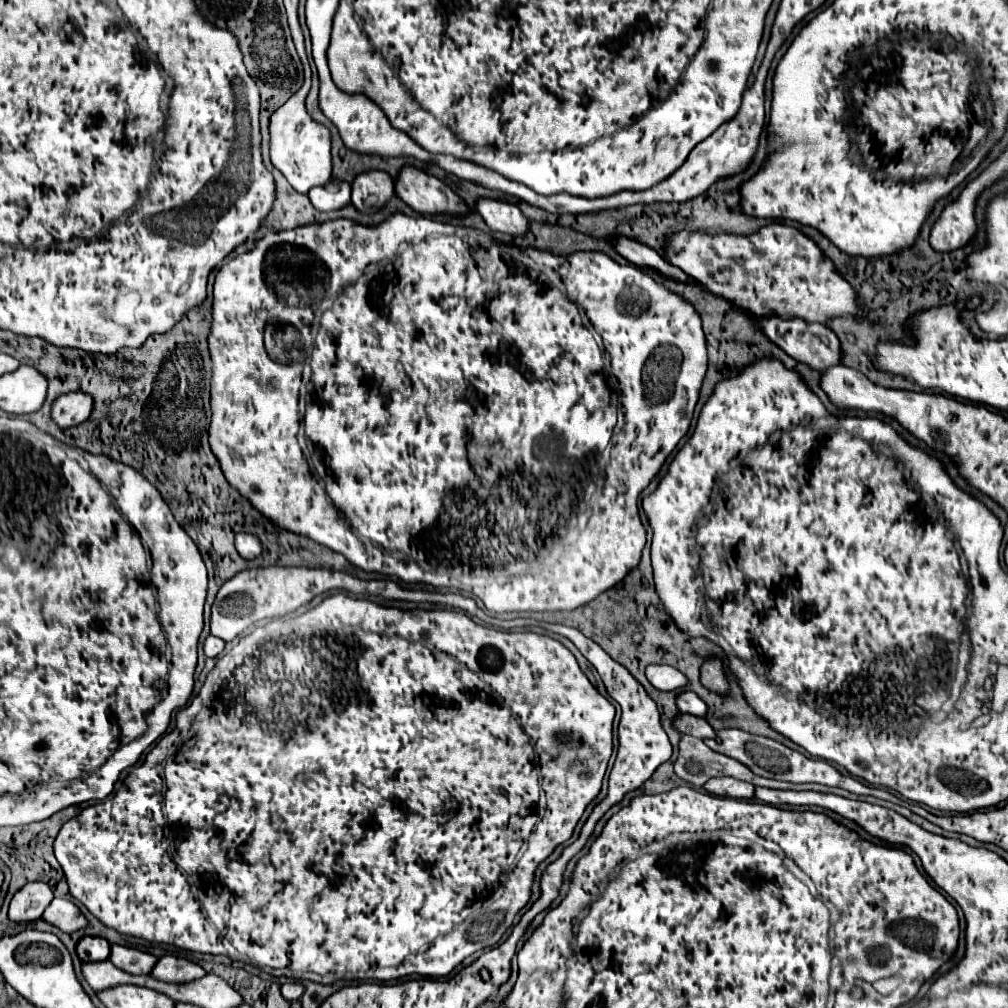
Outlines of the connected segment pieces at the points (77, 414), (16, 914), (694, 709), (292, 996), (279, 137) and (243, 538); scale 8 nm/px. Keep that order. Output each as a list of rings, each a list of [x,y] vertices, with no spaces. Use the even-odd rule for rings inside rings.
[[[83,392],[63,394],[51,404],[51,420],[59,428],[71,428],[85,422],[91,414],[91,408],[93,400],[89,400],[89,396],[85,396]]]
[[[29,882],[11,898],[9,918],[15,922],[33,922],[43,916],[43,910],[51,900],[53,892],[47,884]]]
[[[681,692],[677,696],[677,708],[695,716],[705,716],[705,702],[695,692]]]
[[[287,982],[281,986],[281,994],[287,998],[287,1000],[299,1000],[303,996],[305,988],[301,982]]]
[[[299,90],[299,94],[295,94],[295,100],[287,100],[281,108],[277,108],[271,114],[269,120],[269,156],[271,156],[271,164],[287,178],[287,182],[301,194],[307,194],[313,186],[325,186],[331,180],[331,134],[323,124],[317,124],[305,110],[305,96],[307,90]]]
[[[237,534],[235,536],[235,548],[241,554],[241,558],[245,558],[245,560],[253,560],[261,554],[261,544],[251,534]]]

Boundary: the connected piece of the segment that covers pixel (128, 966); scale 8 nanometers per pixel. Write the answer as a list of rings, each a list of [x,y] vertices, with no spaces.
[[[113,944],[111,946],[111,954],[109,954],[109,960],[129,972],[129,974],[149,974],[153,964],[157,962],[157,958],[153,954],[147,954],[147,952],[141,952],[137,948],[127,948],[127,946],[119,946],[119,944]]]

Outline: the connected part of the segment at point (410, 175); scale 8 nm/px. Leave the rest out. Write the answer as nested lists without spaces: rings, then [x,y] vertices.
[[[415,166],[399,170],[395,192],[419,214],[467,214],[467,206],[445,182]]]

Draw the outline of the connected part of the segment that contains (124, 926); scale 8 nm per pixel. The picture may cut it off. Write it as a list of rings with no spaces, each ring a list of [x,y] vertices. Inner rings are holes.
[[[333,594],[333,596],[327,596],[327,598],[325,598],[325,600],[323,600],[323,602],[321,602],[321,604],[317,604],[317,606],[315,606],[315,608],[311,608],[311,610],[307,610],[307,612],[305,612],[305,614],[301,614],[301,616],[295,616],[295,618],[285,618],[285,620],[273,620],[273,622],[269,622],[269,624],[265,624],[265,626],[261,626],[261,628],[255,628],[255,630],[253,630],[253,632],[251,632],[251,634],[247,634],[247,636],[243,636],[243,638],[241,638],[241,640],[239,640],[239,644],[237,644],[237,646],[235,646],[235,648],[233,648],[233,650],[231,650],[231,652],[229,652],[229,654],[225,654],[225,656],[221,656],[221,658],[219,658],[219,660],[217,660],[217,664],[215,664],[215,668],[213,668],[213,670],[211,670],[211,672],[209,672],[209,674],[207,674],[207,680],[205,680],[205,684],[203,684],[203,688],[201,688],[201,692],[199,692],[199,694],[197,694],[197,696],[195,696],[195,698],[193,698],[193,700],[191,700],[191,704],[189,704],[189,706],[185,706],[185,708],[181,708],[181,710],[179,710],[179,712],[177,712],[177,722],[175,722],[175,728],[173,728],[173,730],[171,730],[171,732],[167,732],[167,734],[165,734],[165,736],[163,736],[163,738],[161,738],[161,740],[159,740],[159,742],[157,742],[157,744],[155,744],[155,746],[153,746],[153,750],[151,750],[151,752],[149,752],[149,754],[147,754],[147,758],[145,758],[145,762],[143,762],[143,764],[141,764],[141,766],[137,766],[137,768],[133,768],[133,770],[131,770],[131,772],[129,772],[129,776],[127,776],[127,778],[125,778],[125,790],[119,790],[119,792],[115,792],[115,796],[111,796],[111,798],[107,798],[107,800],[103,800],[103,802],[101,802],[101,804],[99,804],[99,802],[97,802],[97,804],[93,804],[93,806],[87,806],[87,808],[83,808],[83,810],[81,810],[81,812],[79,812],[79,814],[77,814],[77,816],[75,816],[75,818],[71,818],[71,820],[69,820],[69,822],[65,822],[65,824],[63,824],[63,828],[61,828],[61,832],[59,832],[59,834],[57,834],[57,838],[55,838],[55,858],[57,858],[57,860],[59,860],[59,864],[61,864],[61,868],[63,868],[63,872],[65,872],[65,876],[67,876],[67,884],[69,884],[69,892],[71,892],[71,896],[73,896],[73,898],[77,898],[77,900],[79,900],[79,902],[81,902],[81,904],[83,904],[83,906],[85,906],[85,908],[87,908],[87,910],[89,910],[89,912],[91,912],[91,914],[93,914],[93,916],[95,916],[95,918],[97,918],[97,920],[101,920],[101,922],[103,922],[103,924],[105,924],[105,926],[109,926],[109,928],[113,928],[113,930],[117,930],[117,932],[121,932],[121,934],[127,934],[127,936],[137,936],[137,938],[145,938],[145,940],[149,940],[149,942],[165,942],[165,944],[173,944],[173,946],[177,946],[177,948],[183,948],[183,950],[191,950],[191,952],[203,952],[203,954],[225,954],[225,956],[229,956],[229,958],[231,958],[231,960],[241,960],[241,962],[247,962],[247,964],[253,964],[253,966],[257,966],[257,968],[261,968],[261,970],[263,970],[263,972],[267,972],[267,974],[271,974],[271,976],[277,976],[277,978],[279,978],[279,976],[285,976],[285,978],[299,978],[299,980],[317,980],[317,976],[315,976],[315,978],[313,978],[313,976],[301,976],[301,974],[305,974],[305,972],[315,972],[315,974],[321,974],[321,976],[325,976],[325,974],[347,974],[347,972],[351,972],[351,974],[355,974],[355,972],[369,972],[369,970],[377,970],[377,971],[378,971],[378,970],[379,970],[379,974],[380,974],[380,976],[382,976],[382,977],[383,977],[383,978],[379,978],[379,981],[382,981],[382,982],[386,982],[386,981],[390,981],[390,980],[393,980],[393,979],[400,979],[400,978],[403,978],[403,974],[405,974],[405,976],[409,976],[409,975],[412,975],[412,974],[414,974],[414,975],[419,975],[419,976],[426,976],[426,977],[434,977],[434,978],[440,978],[440,977],[444,977],[444,976],[447,976],[447,974],[449,974],[449,972],[451,972],[451,970],[453,970],[453,968],[455,968],[455,966],[459,966],[459,964],[461,964],[461,962],[463,962],[463,960],[465,960],[465,958],[467,958],[467,956],[471,956],[471,954],[475,954],[475,952],[477,952],[477,950],[483,950],[483,948],[487,948],[487,946],[495,946],[495,944],[497,944],[497,942],[499,942],[499,940],[501,940],[501,936],[503,936],[503,934],[505,934],[505,930],[507,930],[507,928],[509,928],[509,926],[511,926],[511,924],[513,924],[513,918],[515,918],[515,914],[517,914],[517,912],[519,912],[519,910],[521,910],[521,908],[523,908],[523,906],[525,906],[525,904],[527,904],[527,900],[529,900],[529,896],[531,896],[531,880],[533,880],[533,872],[535,872],[535,868],[537,868],[537,866],[539,866],[539,862],[541,862],[541,860],[545,860],[545,858],[547,858],[547,856],[549,856],[549,854],[551,854],[551,852],[553,852],[553,850],[555,850],[555,846],[557,846],[557,844],[561,844],[561,842],[565,842],[565,840],[569,840],[569,836],[571,836],[571,834],[573,834],[573,830],[575,830],[575,824],[577,824],[577,822],[579,822],[579,818],[581,818],[581,816],[583,816],[583,812],[585,812],[585,806],[587,806],[587,804],[589,804],[589,802],[591,802],[591,800],[593,800],[593,798],[595,798],[595,796],[597,796],[597,794],[599,794],[599,790],[601,790],[601,780],[603,780],[603,776],[605,776],[605,770],[607,770],[607,762],[609,762],[609,756],[611,756],[611,752],[613,752],[613,734],[611,734],[611,728],[613,728],[613,718],[615,718],[615,706],[613,706],[613,704],[611,704],[611,702],[609,702],[609,700],[607,700],[607,698],[603,698],[603,696],[601,696],[601,694],[599,694],[599,692],[597,692],[597,688],[595,688],[595,686],[593,686],[593,684],[591,684],[591,682],[589,682],[589,678],[587,678],[587,676],[585,676],[585,674],[583,674],[583,672],[581,672],[581,668],[579,668],[579,664],[577,664],[577,660],[575,660],[575,656],[573,656],[573,654],[571,654],[571,652],[569,652],[569,650],[567,650],[567,648],[565,648],[565,646],[563,646],[563,644],[561,644],[561,642],[557,642],[557,640],[555,640],[555,639],[554,639],[554,638],[552,638],[552,637],[551,637],[551,636],[549,636],[549,635],[547,635],[547,634],[539,634],[539,633],[535,633],[535,632],[533,632],[533,631],[528,631],[528,630],[523,630],[523,631],[516,631],[516,632],[515,632],[515,631],[510,631],[510,632],[509,632],[509,631],[505,631],[505,630],[495,630],[495,628],[493,628],[493,626],[483,626],[483,624],[477,624],[477,622],[473,622],[473,620],[471,620],[471,618],[469,618],[469,616],[467,616],[467,614],[465,614],[465,612],[457,612],[457,610],[411,610],[411,612],[407,612],[407,610],[397,610],[397,608],[387,608],[387,606],[385,606],[385,608],[383,608],[383,606],[379,606],[379,604],[375,604],[375,602],[369,602],[369,600],[359,600],[359,598],[351,598],[351,596],[347,596],[347,594]],[[333,676],[353,676],[353,678],[349,678],[349,680],[351,680],[351,682],[349,682],[349,684],[345,684],[345,680],[341,680],[341,682],[339,682],[339,684],[337,684],[337,682],[335,682],[335,678],[333,678]],[[153,752],[157,752],[157,792],[153,792]],[[439,938],[443,938],[443,940],[445,940],[445,942],[447,942],[447,944],[445,944],[445,946],[433,946],[433,944],[435,944],[435,942],[439,942]]]

